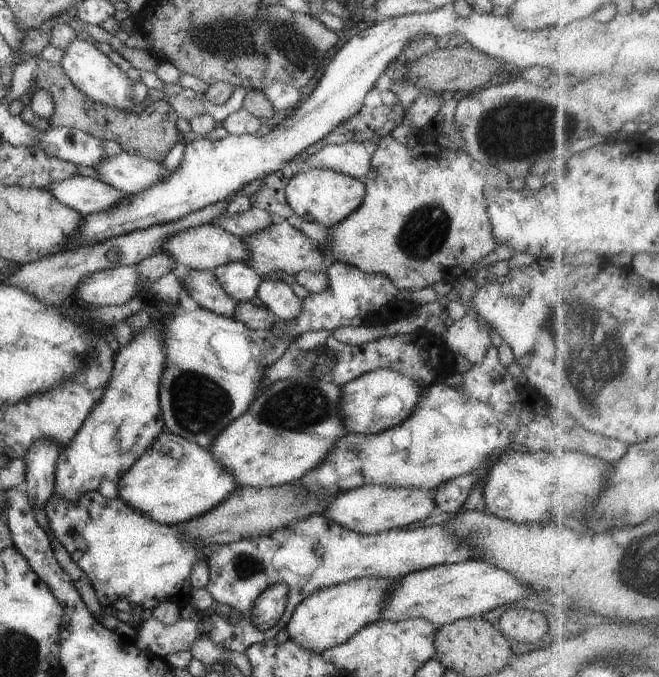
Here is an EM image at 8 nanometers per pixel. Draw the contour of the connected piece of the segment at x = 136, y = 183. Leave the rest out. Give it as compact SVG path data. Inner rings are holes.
M125 151L110 158L102 158L93 168L96 172L94 179L100 178L101 182L130 195L144 192L169 175L160 162Z

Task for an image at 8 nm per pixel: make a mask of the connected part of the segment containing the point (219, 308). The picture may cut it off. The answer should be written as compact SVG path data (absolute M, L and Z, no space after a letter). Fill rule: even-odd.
M183 269L176 275L180 283L184 284L184 295L190 296L199 307L216 315L234 318L238 302L224 292L224 288L211 271Z

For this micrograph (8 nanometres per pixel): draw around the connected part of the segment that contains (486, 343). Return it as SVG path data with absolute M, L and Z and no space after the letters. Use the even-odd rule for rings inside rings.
M466 314L456 320L446 328L443 339L453 353L464 356L471 365L480 364L492 345L488 322L476 314Z

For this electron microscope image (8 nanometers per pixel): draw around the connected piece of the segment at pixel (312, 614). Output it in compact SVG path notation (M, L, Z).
M368 576L328 588L318 588L296 606L292 618L288 620L286 632L298 646L314 653L340 646L348 642L360 628L382 619L380 612L384 610L396 581L396 578Z

